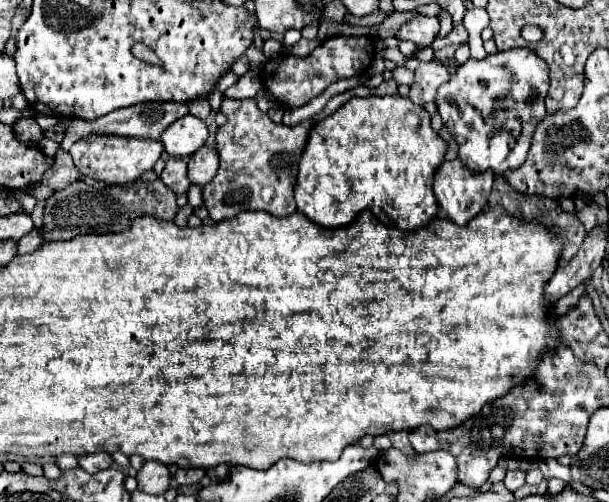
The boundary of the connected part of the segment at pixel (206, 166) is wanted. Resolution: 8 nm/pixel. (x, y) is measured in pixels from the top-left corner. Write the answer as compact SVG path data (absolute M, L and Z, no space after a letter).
M201 147L199 151L195 151L195 155L191 155L191 159L187 161L187 175L189 181L193 185L207 185L213 177L215 171L219 167L219 155L215 155L215 149L209 147Z

